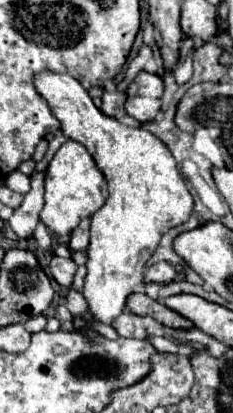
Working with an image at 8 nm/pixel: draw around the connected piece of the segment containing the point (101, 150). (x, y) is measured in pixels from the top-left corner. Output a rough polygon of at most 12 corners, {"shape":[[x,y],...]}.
{"shape":[[79,80],[33,84],[109,184],[91,216],[85,318],[107,324],[161,236],[191,218],[171,150]]}

